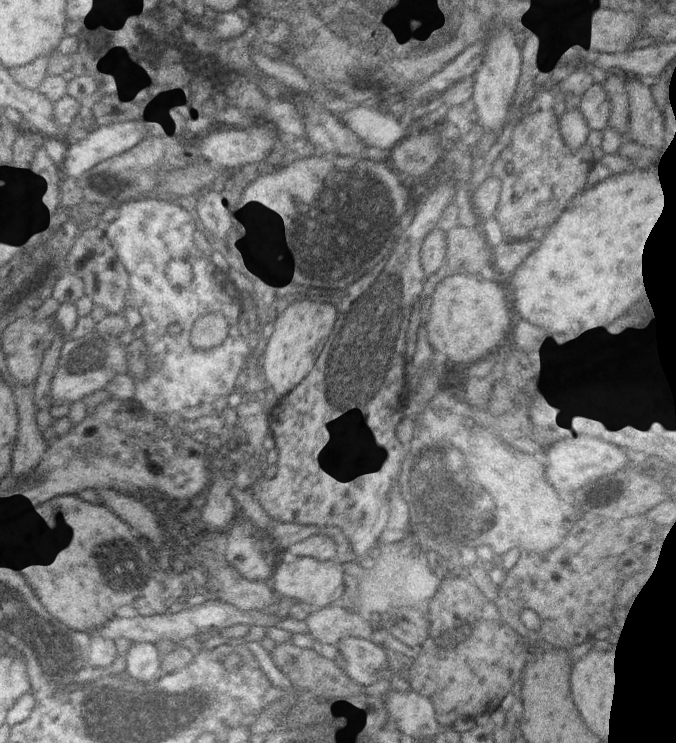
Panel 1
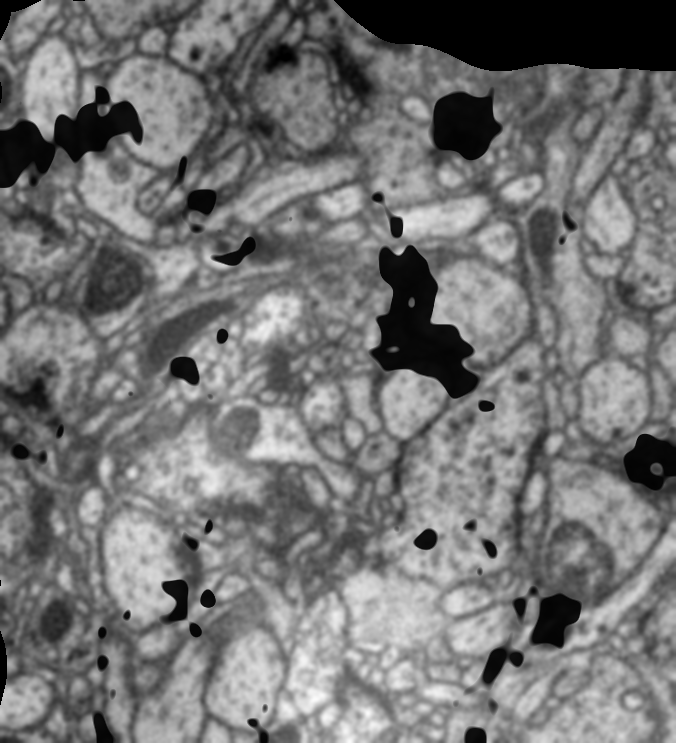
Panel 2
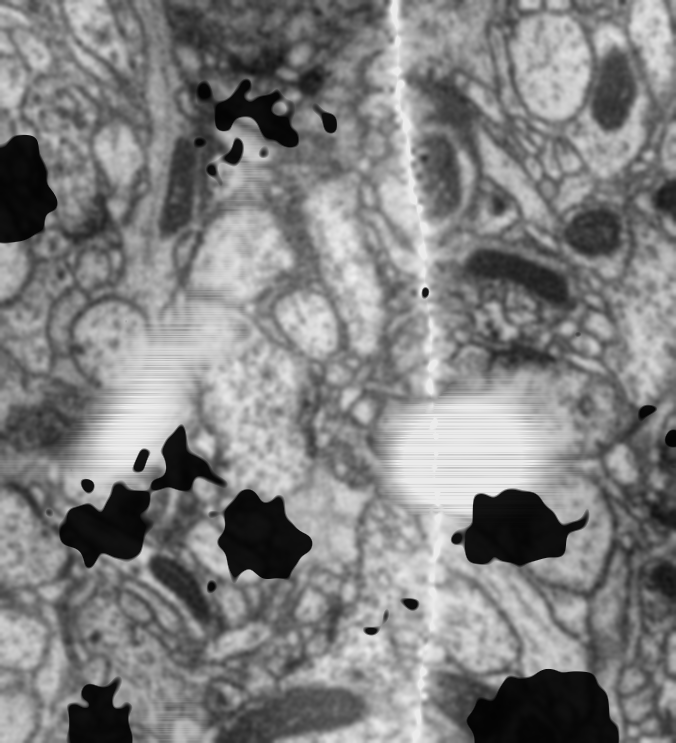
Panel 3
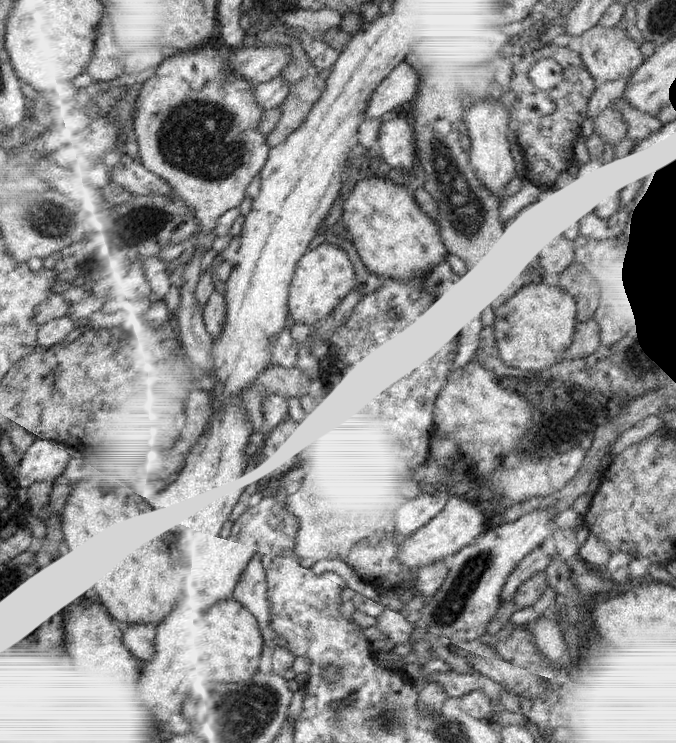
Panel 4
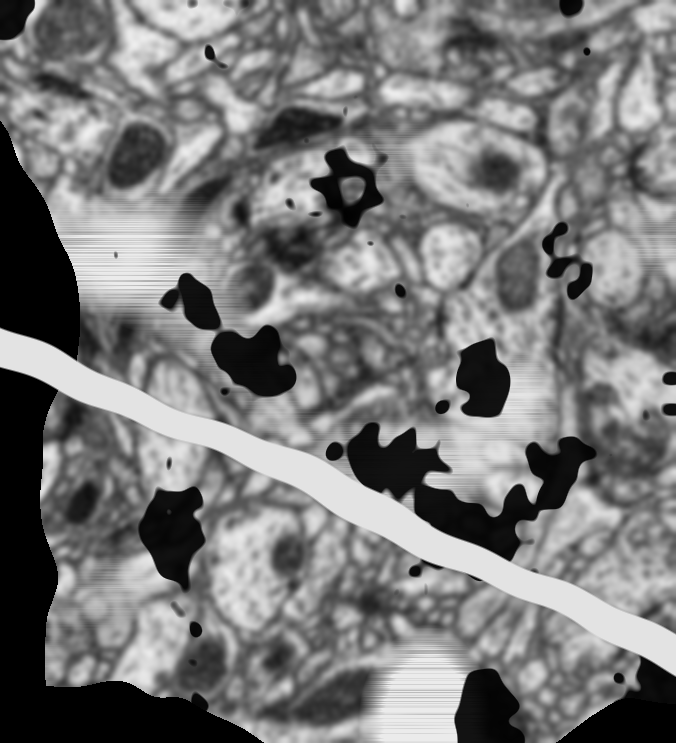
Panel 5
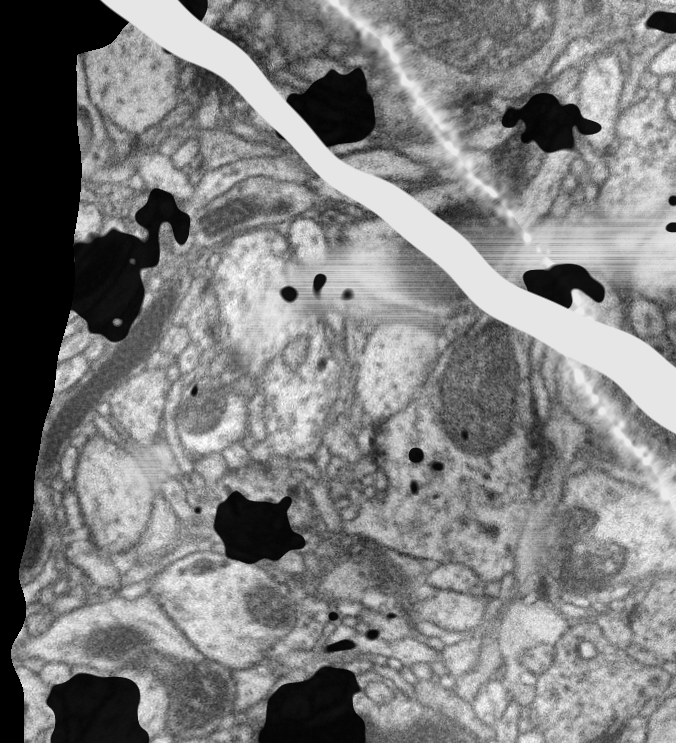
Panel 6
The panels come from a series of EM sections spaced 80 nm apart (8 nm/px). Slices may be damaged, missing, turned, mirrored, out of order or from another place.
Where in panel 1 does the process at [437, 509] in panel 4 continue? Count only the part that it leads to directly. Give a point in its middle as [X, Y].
[318, 546]

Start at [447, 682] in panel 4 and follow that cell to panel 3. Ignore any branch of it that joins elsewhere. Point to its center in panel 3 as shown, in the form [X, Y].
[143, 679]

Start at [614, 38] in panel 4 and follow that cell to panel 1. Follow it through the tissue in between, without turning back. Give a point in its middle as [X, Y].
[595, 106]

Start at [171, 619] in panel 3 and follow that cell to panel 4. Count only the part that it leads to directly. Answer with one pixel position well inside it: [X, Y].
[537, 560]

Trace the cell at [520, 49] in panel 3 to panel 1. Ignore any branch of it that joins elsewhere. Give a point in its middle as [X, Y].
[18, 4]

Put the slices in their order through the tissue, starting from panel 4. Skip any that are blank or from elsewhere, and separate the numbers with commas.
4, 3, 2, 5, 6, 1

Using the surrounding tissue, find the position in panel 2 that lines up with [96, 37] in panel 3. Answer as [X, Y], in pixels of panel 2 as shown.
[626, 122]

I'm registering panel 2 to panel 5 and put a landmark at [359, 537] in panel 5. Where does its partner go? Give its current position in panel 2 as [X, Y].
[338, 646]

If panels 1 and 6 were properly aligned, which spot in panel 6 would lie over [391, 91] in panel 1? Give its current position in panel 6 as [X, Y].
[489, 104]

